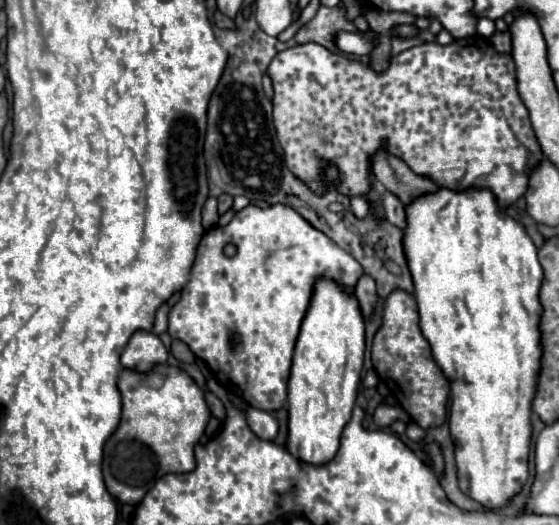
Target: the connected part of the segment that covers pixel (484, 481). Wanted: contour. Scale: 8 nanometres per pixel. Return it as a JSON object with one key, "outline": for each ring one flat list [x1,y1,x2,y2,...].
{"outline":[[440,189,434,195,418,197,412,205,406,207,408,229,404,229,404,249,408,257,408,267,414,279,414,297,420,311,420,329,426,341,430,343,432,357,446,375,450,383,450,435,454,441,454,455,458,467,458,483,462,493,478,501,486,509,504,509,514,495,522,491,528,481,528,455,530,455,530,437,532,437,532,401,538,387,540,363,542,363,542,333,540,333,540,319,542,319,542,305,540,305,540,287,542,287,542,267,538,263,538,249,528,237,522,223,514,221,498,207,490,189,468,189,464,193,454,193,448,189]]}

